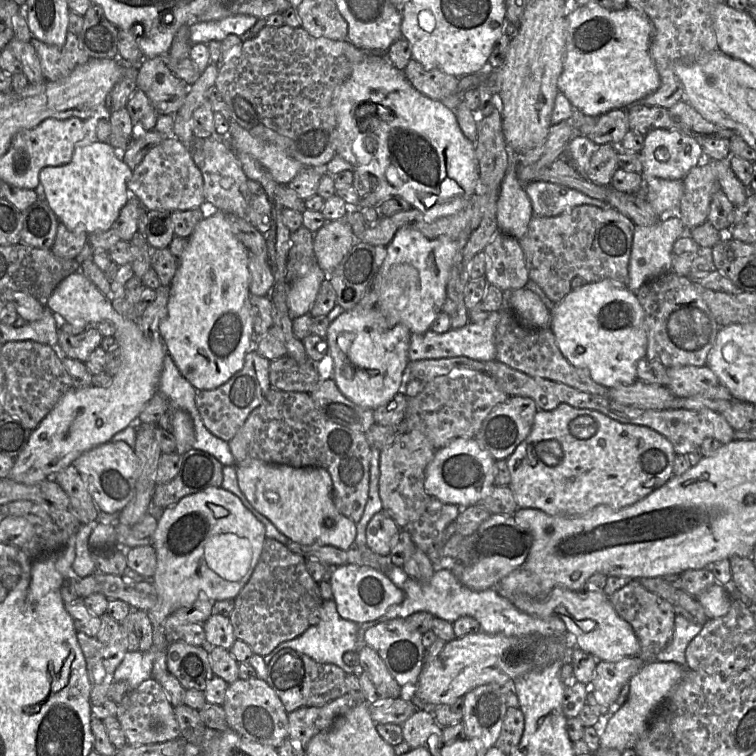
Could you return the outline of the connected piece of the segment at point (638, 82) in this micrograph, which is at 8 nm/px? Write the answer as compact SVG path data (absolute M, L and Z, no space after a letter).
M629 5L620 10L607 9L598 6L575 6L574 8L570 8L566 20L566 51L563 70L557 83L559 91L568 98L574 107L575 112L580 112L586 116L600 116L608 111L627 108L634 103L640 102L642 99L656 91L661 83L659 73L650 54L650 45L653 36L654 26L650 19Z

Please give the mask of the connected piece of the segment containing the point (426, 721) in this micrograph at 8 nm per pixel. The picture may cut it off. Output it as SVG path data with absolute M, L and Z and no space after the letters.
M424 706L400 725L403 741L410 749L419 747L436 748L442 744L442 728L432 713Z

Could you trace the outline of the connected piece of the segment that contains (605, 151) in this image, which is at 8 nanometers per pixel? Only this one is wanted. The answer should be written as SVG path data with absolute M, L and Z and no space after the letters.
M611 144L600 145L583 176L598 185L609 186L614 173L619 169L618 154Z

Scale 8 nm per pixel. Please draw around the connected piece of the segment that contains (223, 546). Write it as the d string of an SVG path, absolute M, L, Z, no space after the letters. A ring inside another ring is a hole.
M209 487L179 500L176 504L164 509L158 516L158 524L153 535L153 547L156 550L156 569L151 582L158 592L158 602L151 609L157 613L159 622L182 607L188 607L197 600L212 602L234 600L249 581L259 561L266 529L242 503L240 498L222 487ZM213 506L226 508L229 514L216 518Z

